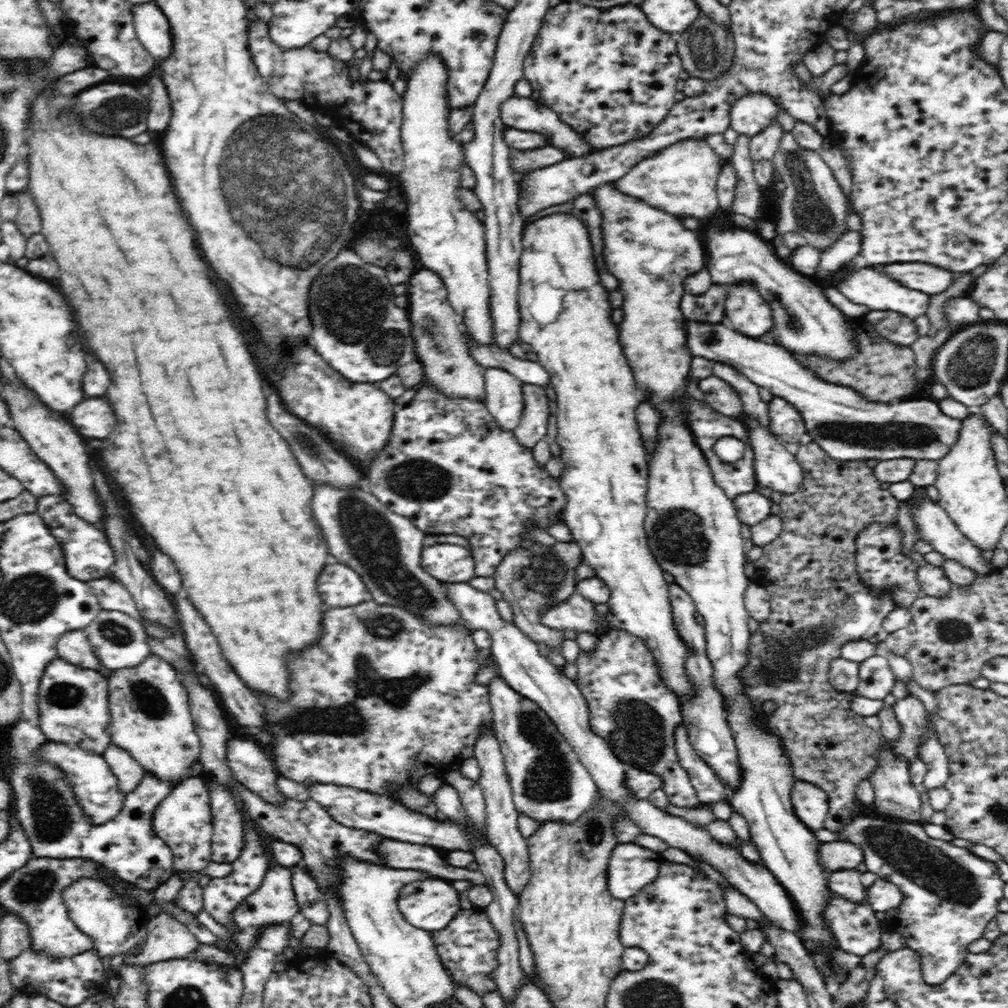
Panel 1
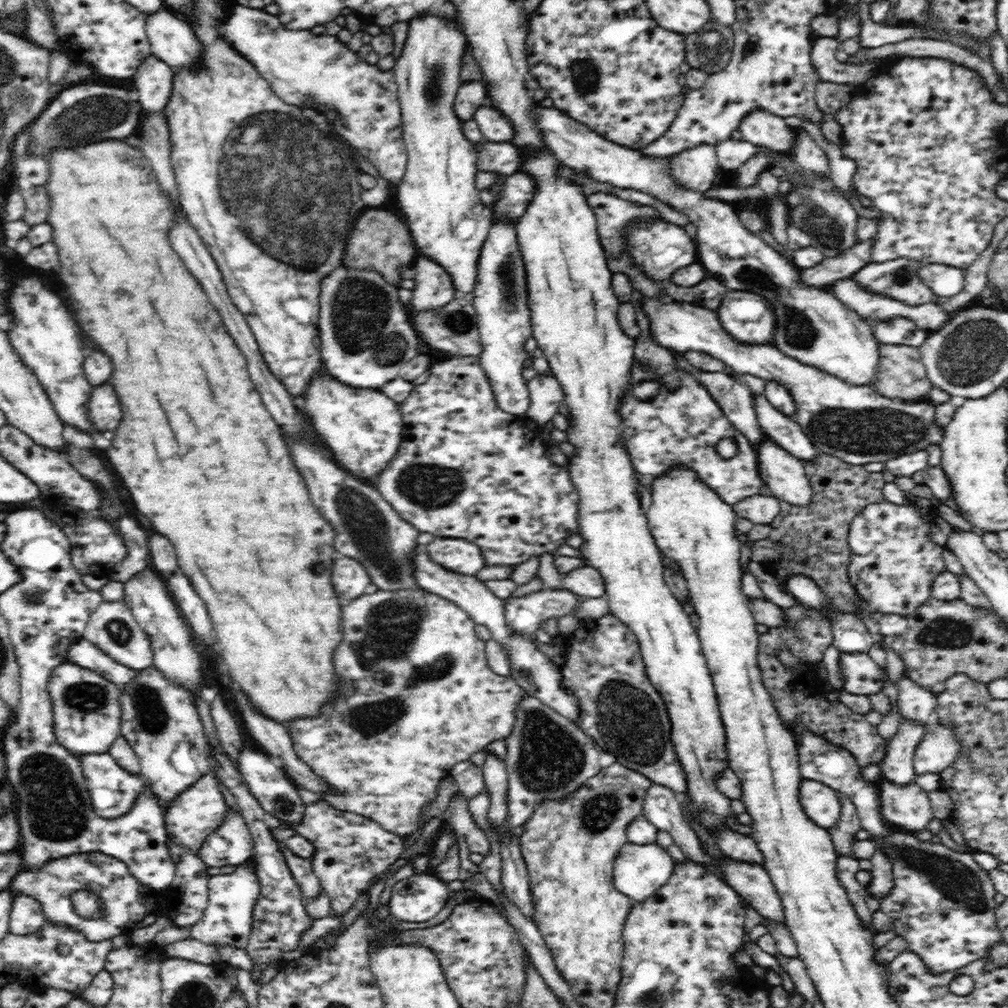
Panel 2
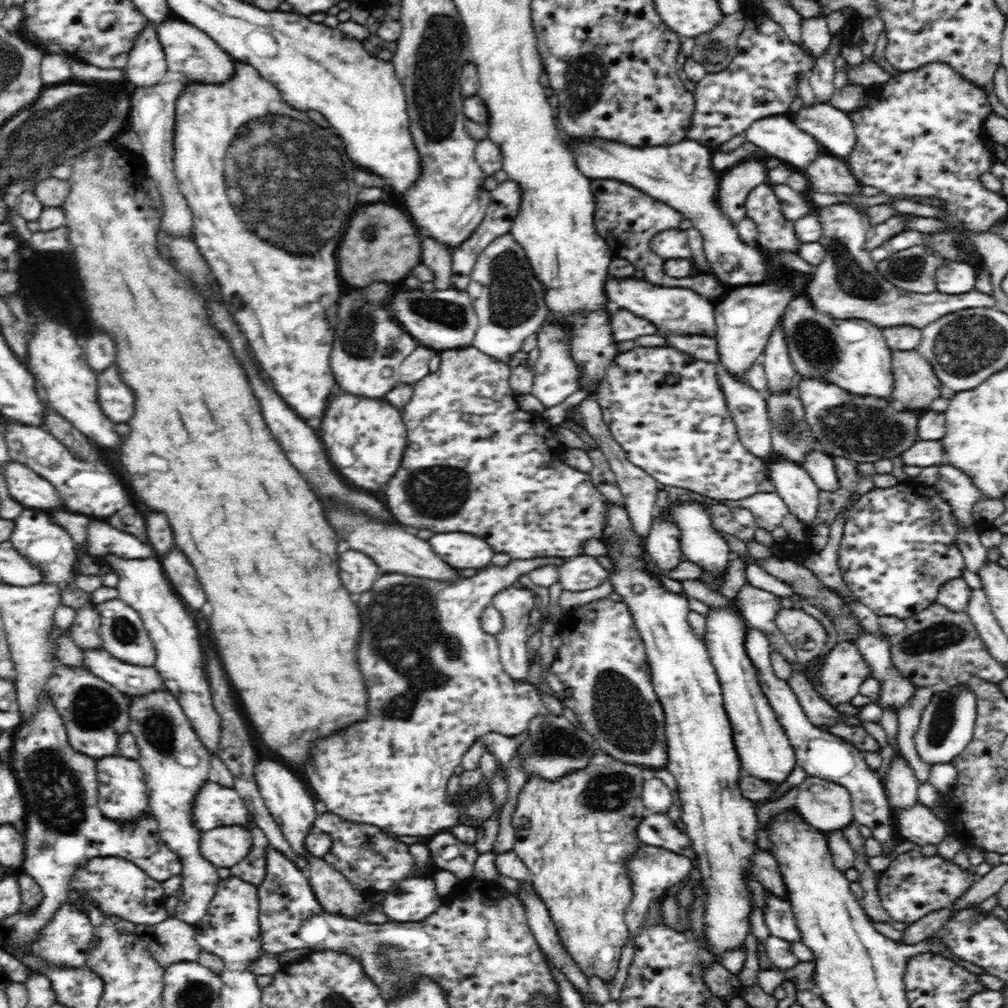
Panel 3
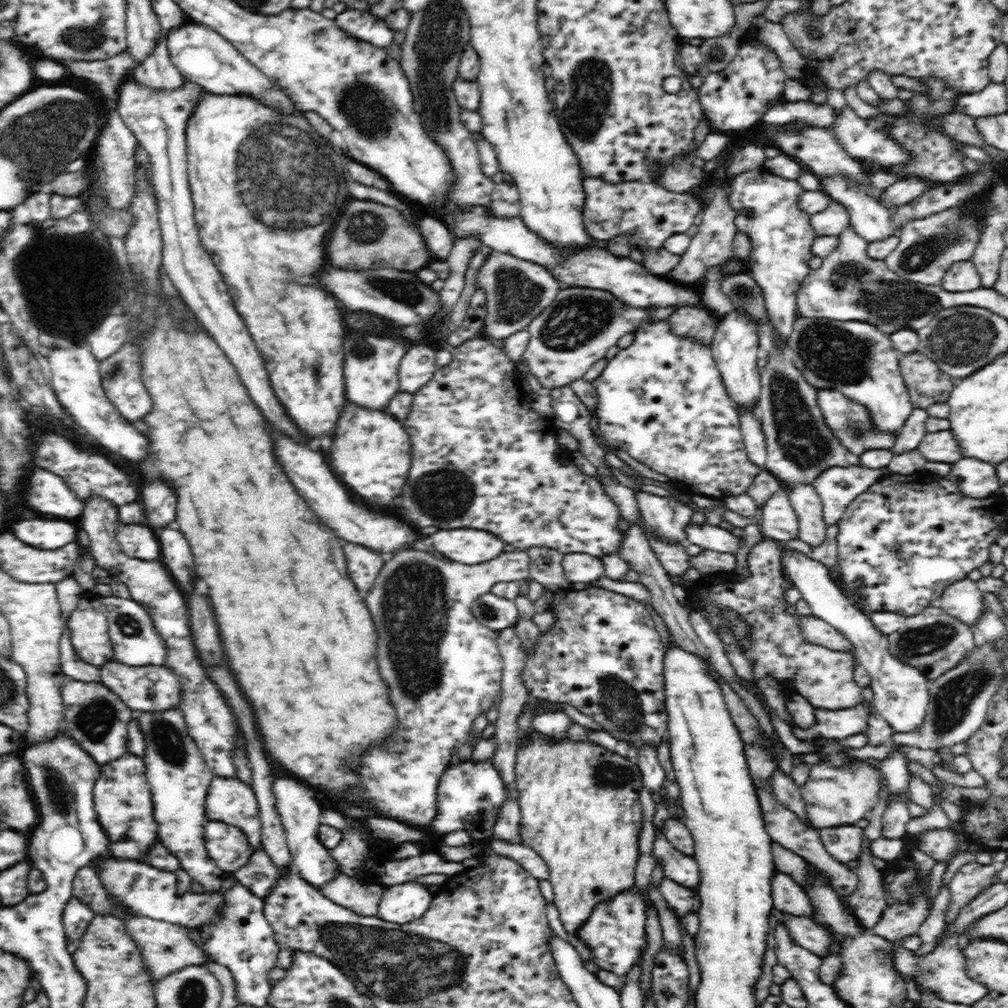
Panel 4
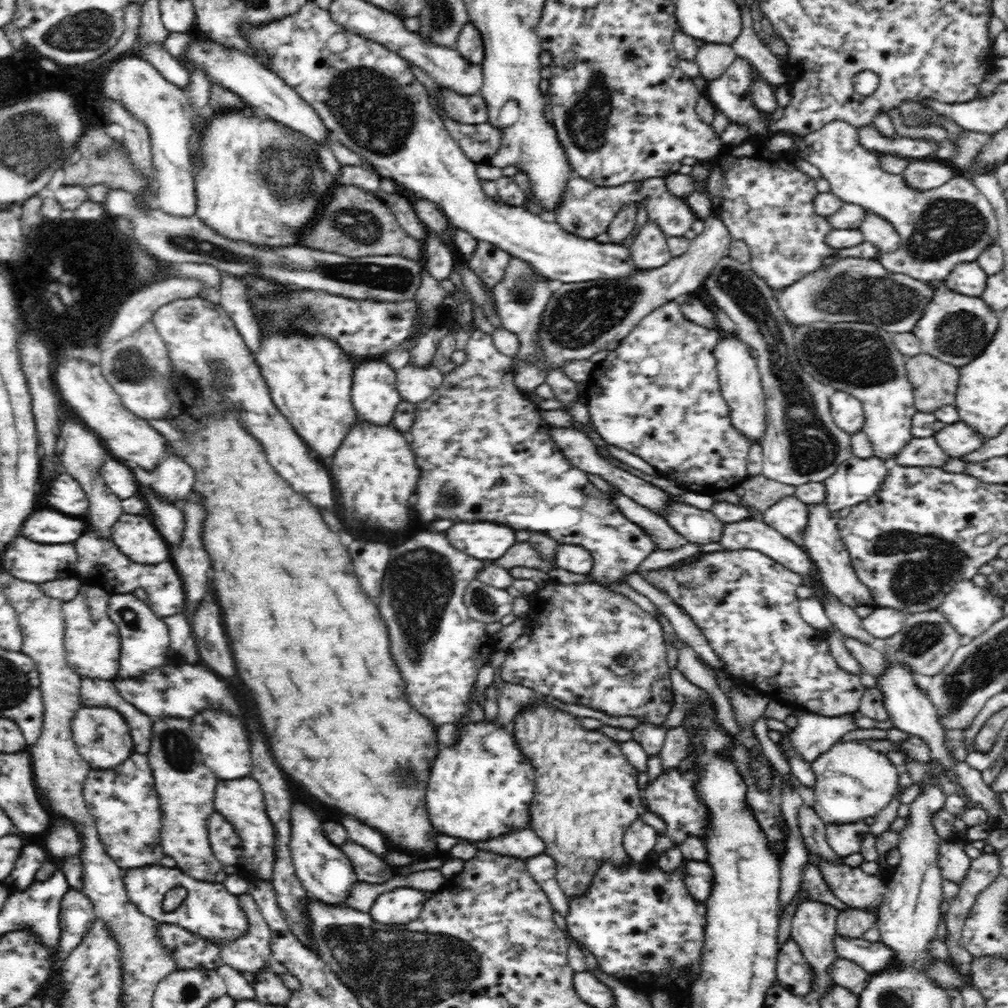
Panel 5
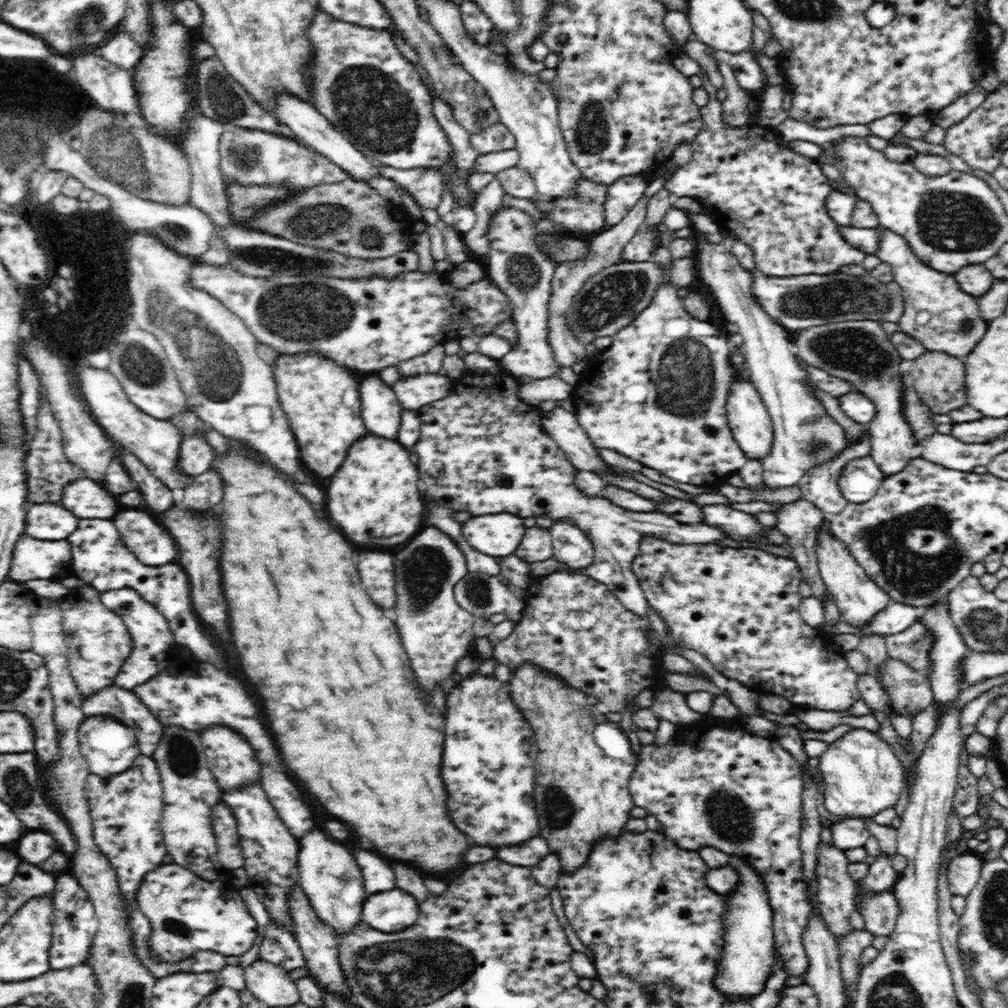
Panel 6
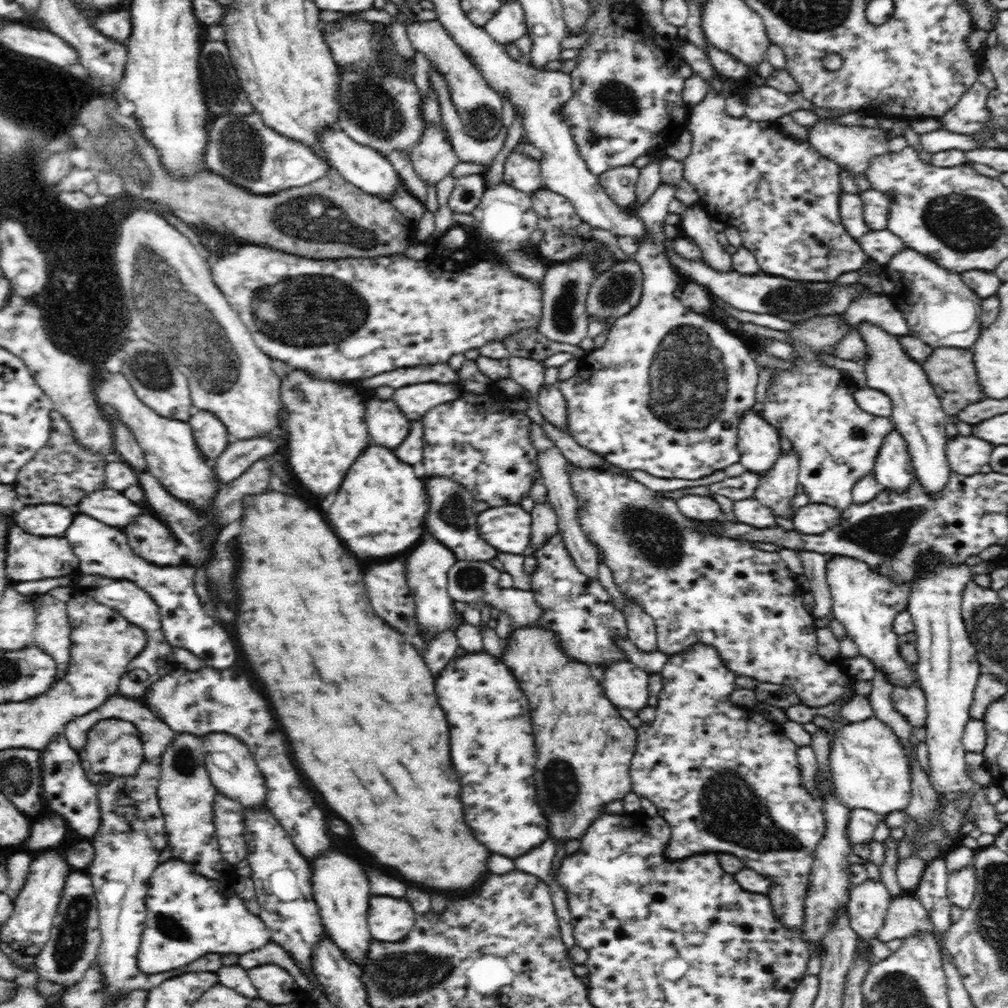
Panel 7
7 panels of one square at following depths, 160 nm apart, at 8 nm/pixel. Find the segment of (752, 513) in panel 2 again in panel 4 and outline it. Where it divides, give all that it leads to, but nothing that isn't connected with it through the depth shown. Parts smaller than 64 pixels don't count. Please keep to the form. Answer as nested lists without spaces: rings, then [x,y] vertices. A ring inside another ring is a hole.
[[[784,488],[780,492],[774,492],[760,508],[762,516],[759,528],[763,536],[782,542],[798,537],[797,514]]]

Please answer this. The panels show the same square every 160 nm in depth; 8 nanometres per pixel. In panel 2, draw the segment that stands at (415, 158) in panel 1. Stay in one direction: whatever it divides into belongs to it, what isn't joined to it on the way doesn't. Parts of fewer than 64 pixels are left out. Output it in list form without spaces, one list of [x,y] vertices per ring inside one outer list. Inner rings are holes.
[[[422,16],[408,22],[408,34],[401,55],[393,66],[401,106],[402,134],[407,152],[405,175],[398,183],[398,202],[416,245],[418,255],[438,263],[452,277],[455,291],[460,296],[473,294],[477,282],[478,260],[487,240],[494,213],[491,205],[480,200],[475,174],[478,172],[477,144],[470,142],[462,130],[463,121],[454,111],[454,103],[460,88],[460,71],[467,38],[457,24],[448,19]]]

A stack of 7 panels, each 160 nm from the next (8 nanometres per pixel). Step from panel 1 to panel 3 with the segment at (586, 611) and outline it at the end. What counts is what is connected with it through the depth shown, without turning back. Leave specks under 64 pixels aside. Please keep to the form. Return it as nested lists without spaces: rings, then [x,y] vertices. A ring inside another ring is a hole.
[[[508,587],[494,595],[492,605],[500,611],[503,618],[502,630],[495,635],[503,669],[514,681],[526,681],[528,679],[528,657],[526,657],[526,641],[528,633],[526,628],[530,624],[530,612],[536,610],[535,590],[526,587]]]

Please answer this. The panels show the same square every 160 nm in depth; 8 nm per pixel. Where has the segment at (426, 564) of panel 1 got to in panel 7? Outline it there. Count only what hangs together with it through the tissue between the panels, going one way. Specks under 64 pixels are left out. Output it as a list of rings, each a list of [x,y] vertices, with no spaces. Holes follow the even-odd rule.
[[[518,504],[490,507],[478,514],[477,527],[481,538],[497,551],[522,555],[531,539],[531,514]]]

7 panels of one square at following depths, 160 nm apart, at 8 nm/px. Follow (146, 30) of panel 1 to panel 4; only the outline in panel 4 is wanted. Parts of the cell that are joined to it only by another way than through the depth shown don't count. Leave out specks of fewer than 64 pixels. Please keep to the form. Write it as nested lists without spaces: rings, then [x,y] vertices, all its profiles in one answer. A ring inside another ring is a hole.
[[[190,22],[165,32],[165,39],[173,65],[184,78],[190,80],[190,84],[198,84],[208,93],[250,95],[258,99],[260,103],[264,103],[284,115],[300,113],[300,110],[297,110],[294,103],[281,91],[280,87],[270,82],[263,72],[246,60],[230,41],[214,29]]]

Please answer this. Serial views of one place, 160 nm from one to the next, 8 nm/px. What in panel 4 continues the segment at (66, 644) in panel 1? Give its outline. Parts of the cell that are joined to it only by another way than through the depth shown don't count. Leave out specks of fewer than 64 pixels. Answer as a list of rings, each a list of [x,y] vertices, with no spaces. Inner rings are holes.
[[[110,661],[99,666],[99,677],[101,683],[123,700],[123,704],[128,706],[132,713],[160,712],[168,708],[177,708],[182,699],[182,684],[180,678],[174,671],[166,668],[164,665],[156,666],[128,666],[124,663]],[[158,682],[158,684],[156,684]]]

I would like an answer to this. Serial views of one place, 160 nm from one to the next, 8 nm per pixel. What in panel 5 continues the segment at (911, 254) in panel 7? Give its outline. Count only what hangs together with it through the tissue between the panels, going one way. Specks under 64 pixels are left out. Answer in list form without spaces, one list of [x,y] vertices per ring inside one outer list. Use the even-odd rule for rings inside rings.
[[[865,209],[865,212],[864,222],[860,224],[858,229],[864,235],[864,241],[878,248],[880,255],[890,254],[890,252],[898,250],[900,236],[891,226],[891,223],[872,214],[868,209]],[[946,282],[928,283],[935,288],[935,298],[924,308],[922,318],[916,322],[912,331],[921,347],[922,353],[960,369],[974,361],[987,348],[998,328],[997,312],[984,303],[981,297],[968,297],[950,291]]]

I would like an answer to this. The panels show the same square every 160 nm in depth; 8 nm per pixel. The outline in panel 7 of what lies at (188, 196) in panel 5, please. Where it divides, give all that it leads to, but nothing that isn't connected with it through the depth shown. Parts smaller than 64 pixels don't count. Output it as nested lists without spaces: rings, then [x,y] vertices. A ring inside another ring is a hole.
[[[125,5],[124,7],[114,8],[114,10],[99,12],[90,23],[104,36],[127,44],[130,32],[132,32],[131,21],[131,12]]]

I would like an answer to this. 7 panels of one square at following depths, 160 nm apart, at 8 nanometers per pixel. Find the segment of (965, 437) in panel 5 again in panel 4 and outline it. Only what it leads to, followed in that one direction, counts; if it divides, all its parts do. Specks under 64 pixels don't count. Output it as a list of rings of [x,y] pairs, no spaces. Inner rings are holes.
[[[950,430],[926,433],[917,446],[920,454],[930,462],[946,462],[952,464],[963,456],[958,441]]]

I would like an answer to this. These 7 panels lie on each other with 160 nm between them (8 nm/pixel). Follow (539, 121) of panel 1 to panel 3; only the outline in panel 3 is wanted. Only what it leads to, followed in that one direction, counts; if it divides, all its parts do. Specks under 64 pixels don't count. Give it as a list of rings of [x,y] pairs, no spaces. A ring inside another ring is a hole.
[[[588,137],[585,139],[572,139],[567,142],[570,152],[574,155],[574,160],[578,170],[589,179],[606,178],[617,180],[624,184],[629,184],[636,189],[641,189],[644,194],[675,208],[682,217],[690,220],[693,228],[698,229],[704,238],[704,254],[710,263],[710,273],[727,288],[766,285],[773,280],[774,269],[772,269],[769,256],[757,244],[745,244],[738,235],[735,226],[730,219],[726,219],[718,207],[716,200],[718,192],[718,178],[714,175],[714,170],[710,166],[710,157],[713,150],[702,146],[696,140],[686,140],[677,142],[672,146],[651,146],[643,149],[636,149],[621,142],[605,141],[598,137]],[[803,294],[792,299],[785,308],[783,329],[792,365],[794,365],[795,372],[801,374],[802,377],[820,377],[852,394],[878,396],[878,398],[894,402],[891,396],[894,384],[892,350],[889,348],[880,327],[864,320],[842,320],[820,314],[814,309],[810,299]]]

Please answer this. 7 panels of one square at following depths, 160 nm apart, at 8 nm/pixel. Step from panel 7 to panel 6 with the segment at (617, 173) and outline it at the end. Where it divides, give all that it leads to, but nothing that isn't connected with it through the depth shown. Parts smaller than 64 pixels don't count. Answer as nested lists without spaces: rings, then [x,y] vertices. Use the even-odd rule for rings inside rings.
[[[642,174],[622,176],[614,184],[608,185],[604,202],[607,228],[617,226],[626,218],[630,210],[636,206],[636,202],[642,198],[646,187]]]

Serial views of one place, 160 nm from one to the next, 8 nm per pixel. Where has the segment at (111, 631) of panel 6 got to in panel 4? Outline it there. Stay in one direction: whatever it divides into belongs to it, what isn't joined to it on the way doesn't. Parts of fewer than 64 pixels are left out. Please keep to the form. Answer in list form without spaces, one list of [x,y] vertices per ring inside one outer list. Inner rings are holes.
[[[83,595],[74,612],[68,616],[66,626],[70,629],[70,641],[74,645],[74,651],[82,661],[98,668],[107,662],[114,661],[106,609],[99,596]]]

